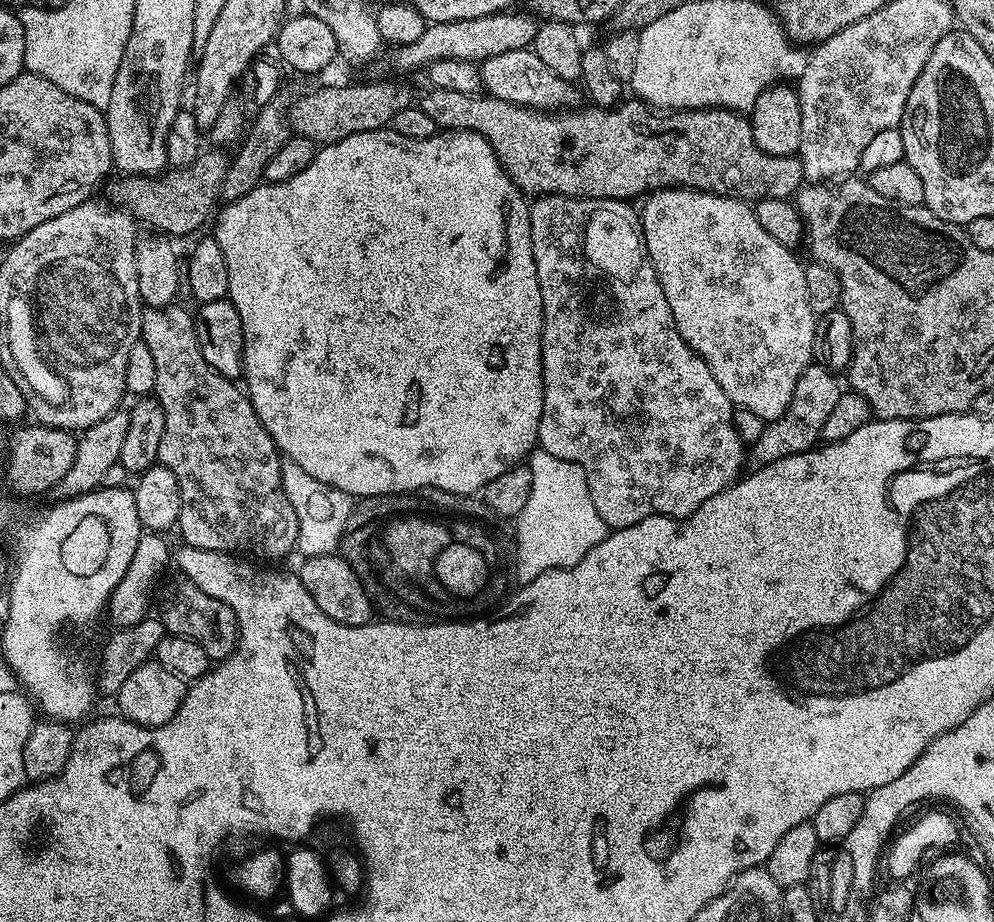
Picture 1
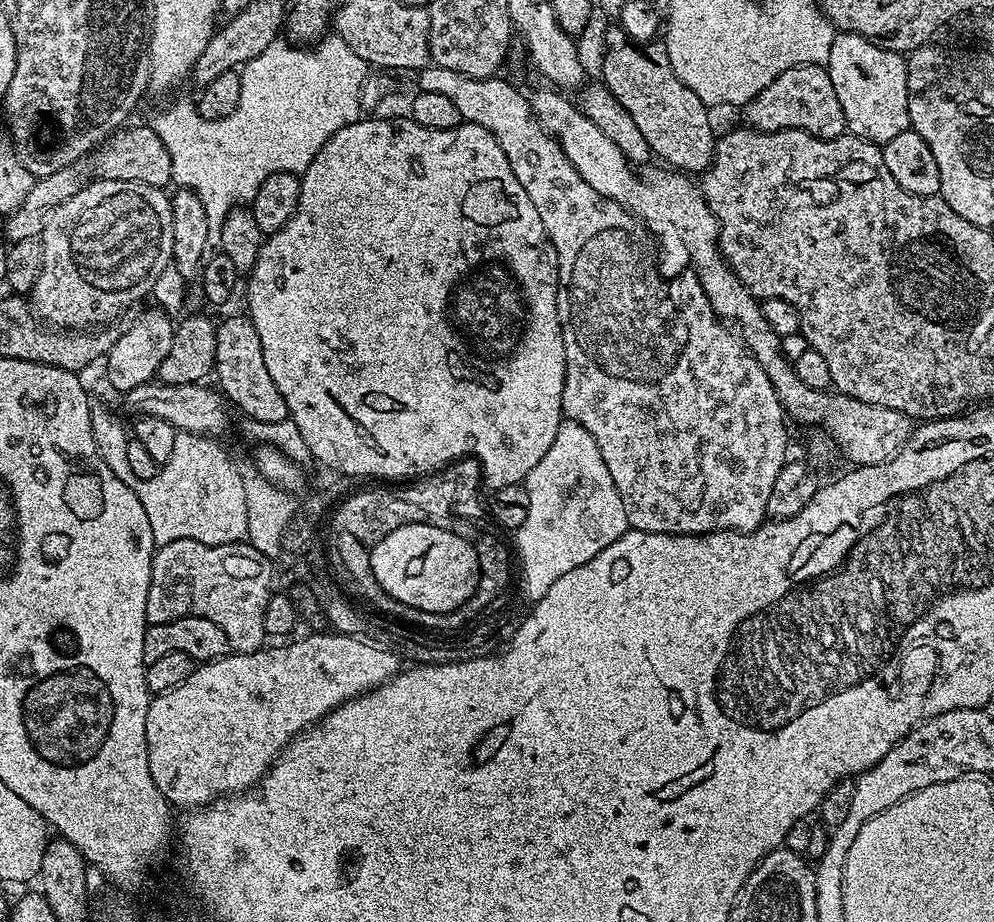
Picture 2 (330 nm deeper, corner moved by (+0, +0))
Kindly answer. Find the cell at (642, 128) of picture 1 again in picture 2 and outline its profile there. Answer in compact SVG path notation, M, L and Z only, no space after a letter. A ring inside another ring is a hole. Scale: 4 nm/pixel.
M803 64L801 68L788 68L766 90L762 90L751 102L743 105L743 123L760 132L802 129L819 140L832 140L835 136L845 135L846 125L842 114L842 102L830 82L827 67L819 64Z

